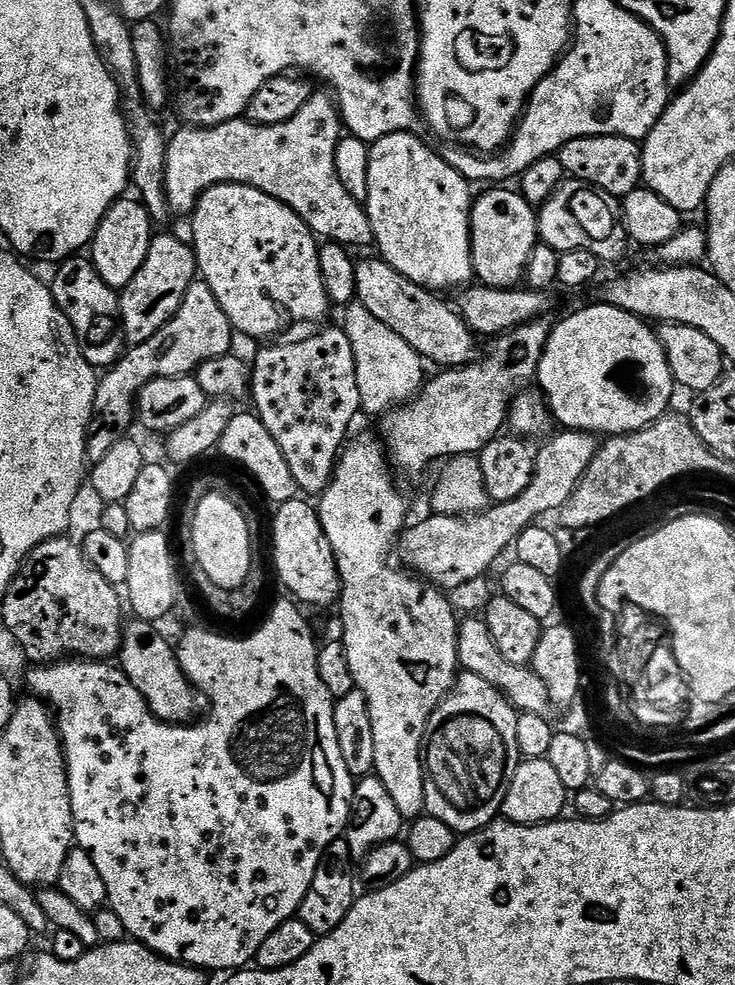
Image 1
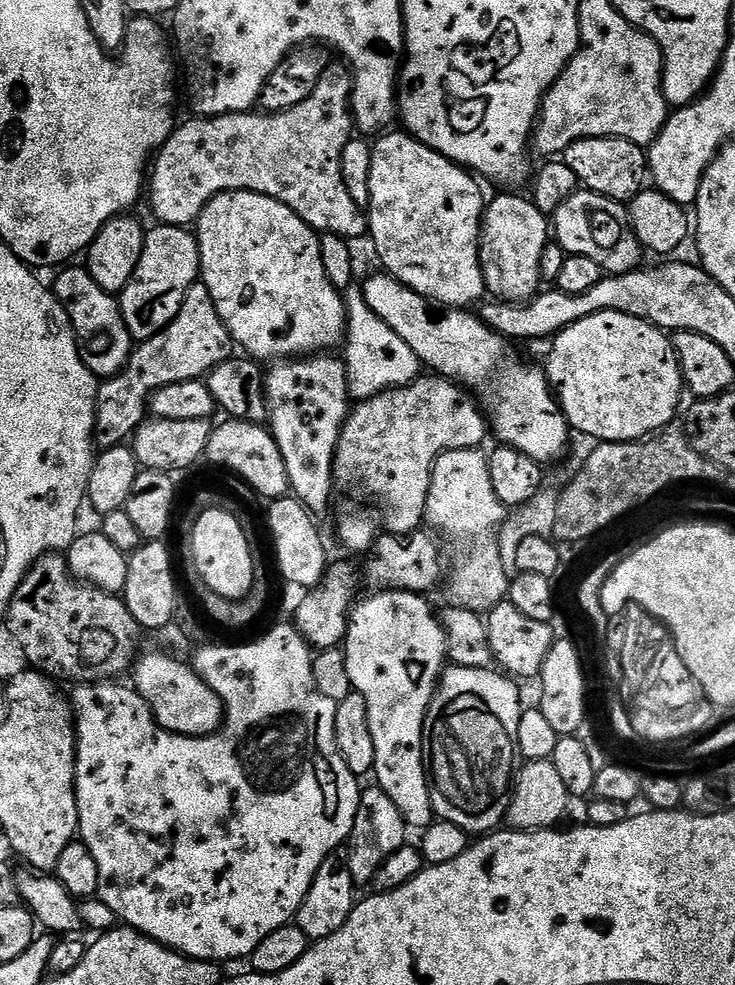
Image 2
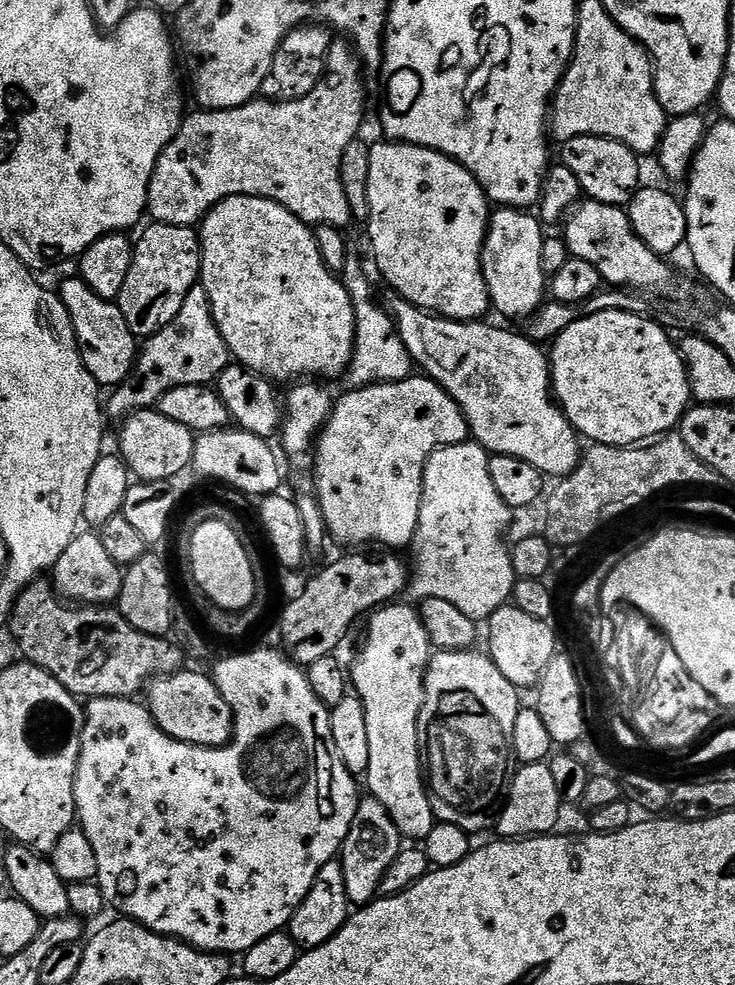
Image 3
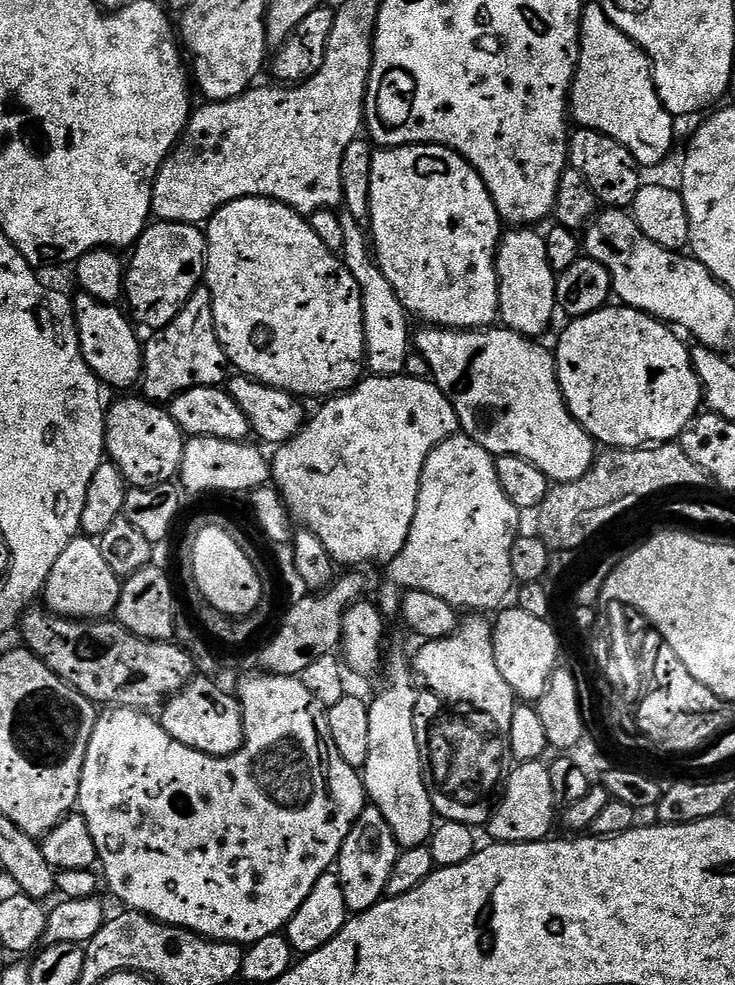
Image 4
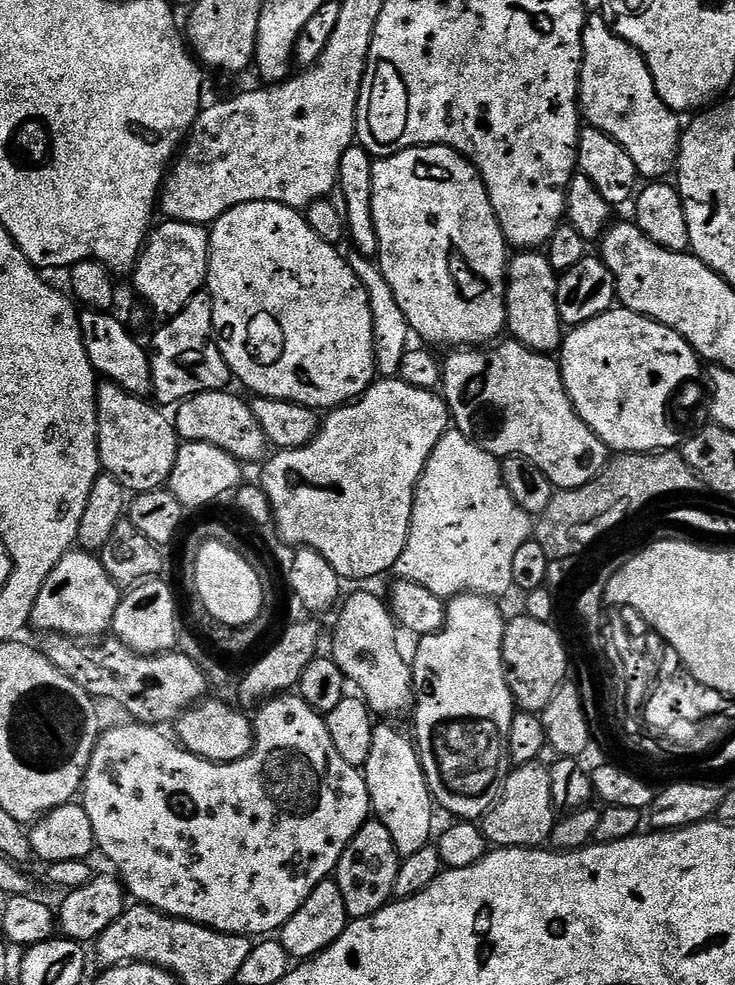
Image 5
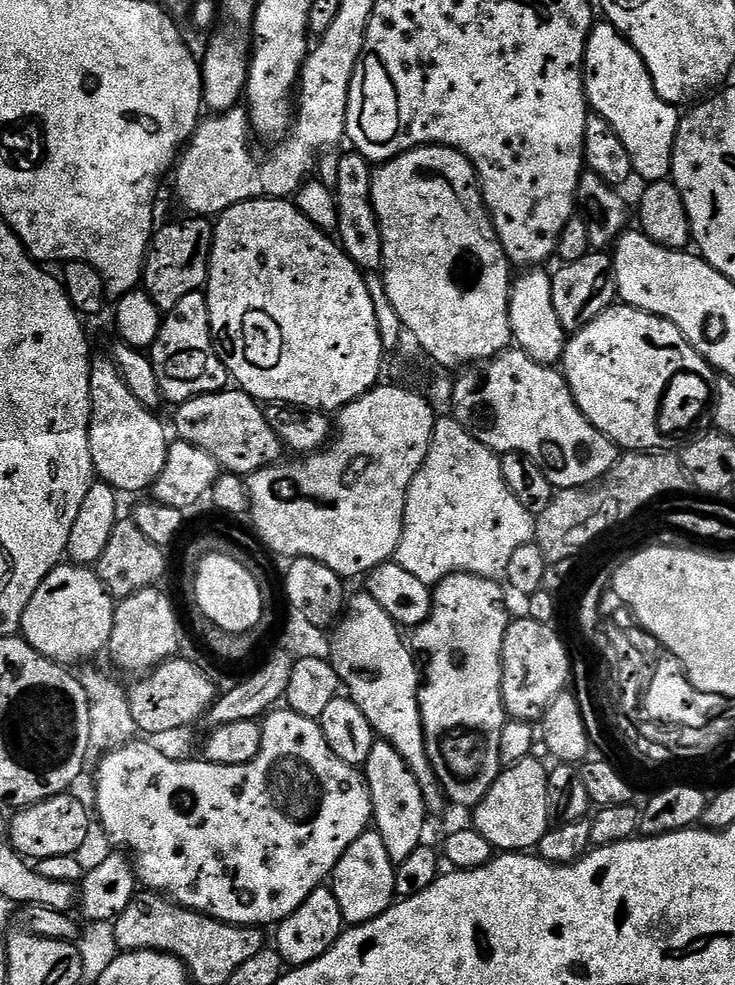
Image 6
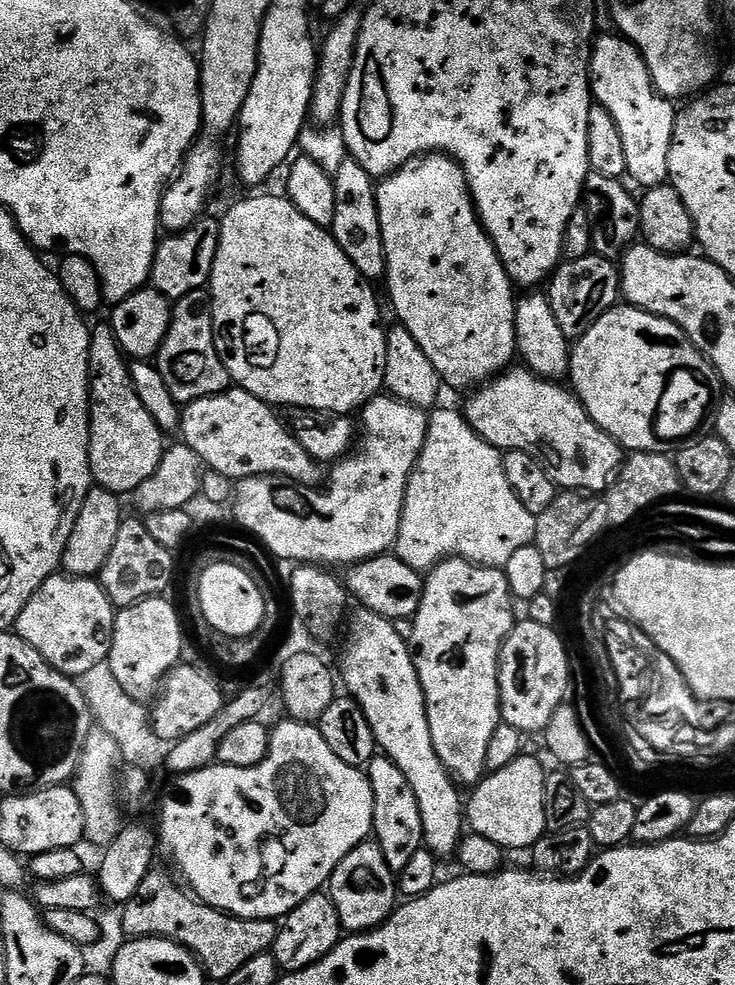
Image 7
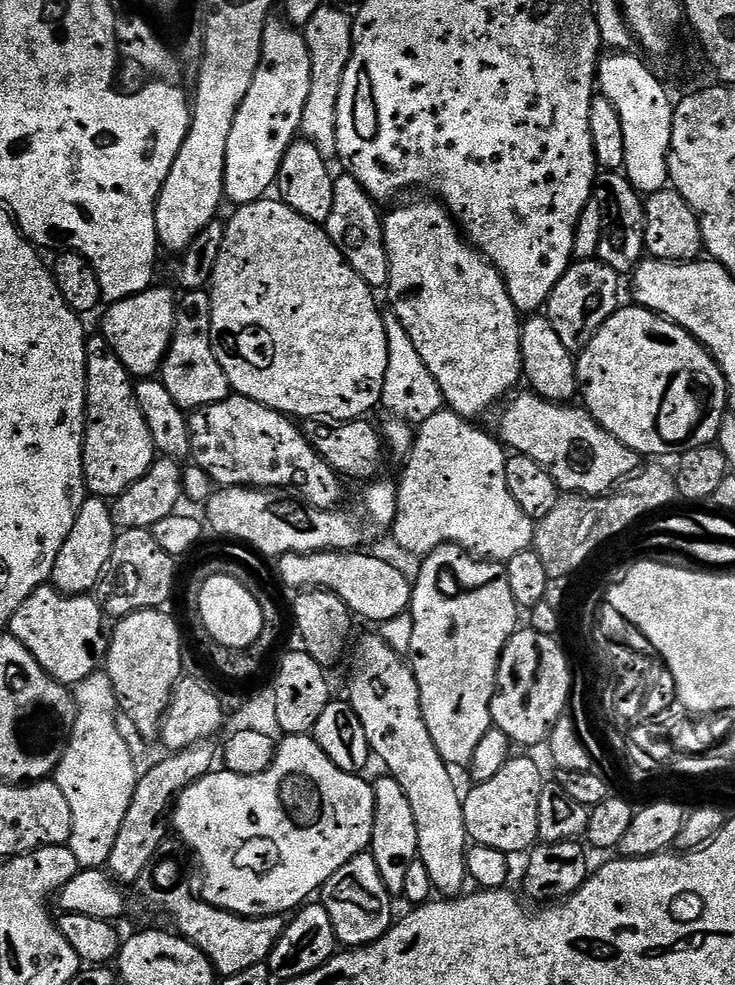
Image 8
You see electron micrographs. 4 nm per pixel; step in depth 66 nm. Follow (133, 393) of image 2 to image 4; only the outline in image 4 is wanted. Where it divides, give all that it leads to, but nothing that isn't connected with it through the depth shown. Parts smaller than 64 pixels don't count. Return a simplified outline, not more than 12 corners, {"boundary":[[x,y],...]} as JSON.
{"boundary":[[212,295],[143,345],[143,399],[171,402],[226,380]]}

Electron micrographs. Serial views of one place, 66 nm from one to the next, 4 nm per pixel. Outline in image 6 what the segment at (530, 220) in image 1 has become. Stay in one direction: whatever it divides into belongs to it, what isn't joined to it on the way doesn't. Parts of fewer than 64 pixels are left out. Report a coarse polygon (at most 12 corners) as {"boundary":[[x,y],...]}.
{"boundary":[[517,275],[508,298],[515,347],[559,365],[566,333],[552,277]]}

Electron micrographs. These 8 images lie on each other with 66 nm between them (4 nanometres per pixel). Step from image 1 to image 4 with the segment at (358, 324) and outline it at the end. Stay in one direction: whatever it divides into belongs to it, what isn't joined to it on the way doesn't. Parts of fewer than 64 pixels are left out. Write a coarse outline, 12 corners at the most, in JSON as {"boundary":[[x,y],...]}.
{"boundary":[[345,207],[343,262],[362,290],[365,365],[401,375],[409,313]]}

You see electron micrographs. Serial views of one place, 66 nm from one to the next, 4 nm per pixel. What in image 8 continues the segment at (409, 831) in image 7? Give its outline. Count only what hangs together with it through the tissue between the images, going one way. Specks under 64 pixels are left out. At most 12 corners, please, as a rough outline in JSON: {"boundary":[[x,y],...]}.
{"boundary":[[372,784],[370,851],[388,891],[402,893],[418,859],[418,826],[406,790]]}

